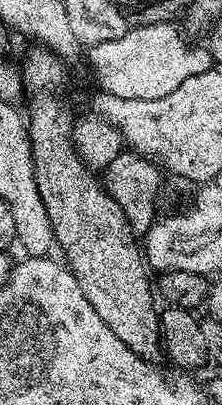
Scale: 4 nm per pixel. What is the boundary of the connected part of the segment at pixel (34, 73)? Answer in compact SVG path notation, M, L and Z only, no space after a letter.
M29 48L33 49L26 51L25 58L19 61L19 68L27 101L29 97L27 128L29 145L33 148L34 179L43 199L43 207L47 207L47 219L51 219L53 240L65 252L64 264L75 275L83 295L87 295L87 303L95 307L99 319L103 319L103 323L107 323L107 327L111 327L111 331L115 331L115 335L119 335L119 339L123 339L123 343L127 343L127 347L131 347L135 355L150 363L160 362L160 357L163 357L161 314L151 277L149 281L151 270L143 256L139 237L132 231L126 210L108 194L102 182L77 153L73 142L75 112L64 97L65 84L69 81L69 69L65 66L68 64L50 49Z

